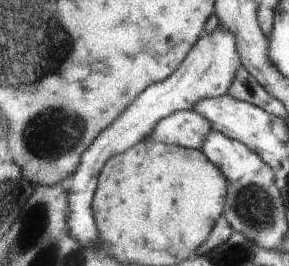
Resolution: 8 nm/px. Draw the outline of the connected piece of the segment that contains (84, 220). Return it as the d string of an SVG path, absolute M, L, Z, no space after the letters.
M219 25L212 33L203 33L200 39L191 47L191 50L188 51L183 62L178 66L178 69L176 69L168 79L149 85L135 100L131 101L131 104L106 129L103 129L98 134L96 139L92 140L88 149L83 151L81 155L80 163L73 173L74 177L67 182L70 208L68 223L72 237L76 238L84 247L101 248L91 205L97 188L97 177L100 175L100 171L102 171L107 159L110 159L112 155L121 154L122 151L128 151L128 149L136 145L139 141L150 137L156 124L170 114L192 110L193 107L204 98L222 97L227 93L230 84L233 82L236 68L240 63L241 61L237 52L234 34L226 29L226 27L222 28L221 25Z

